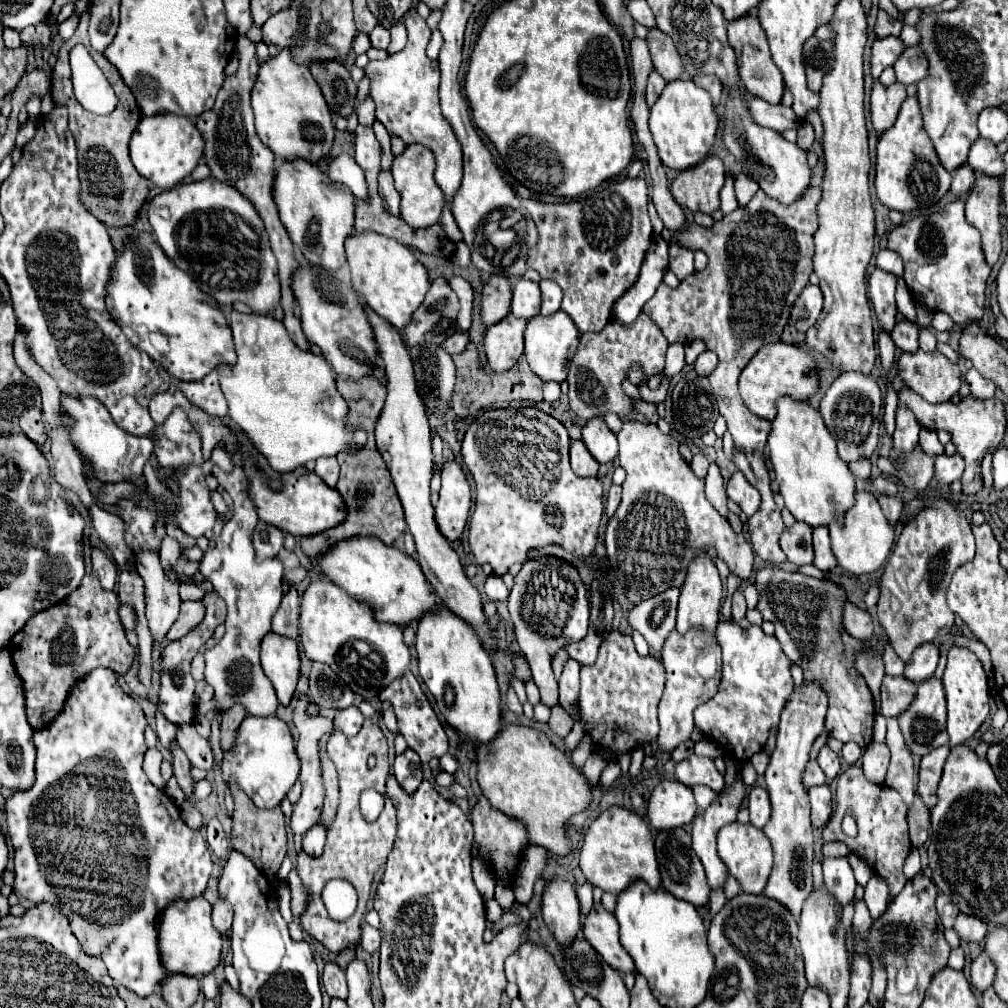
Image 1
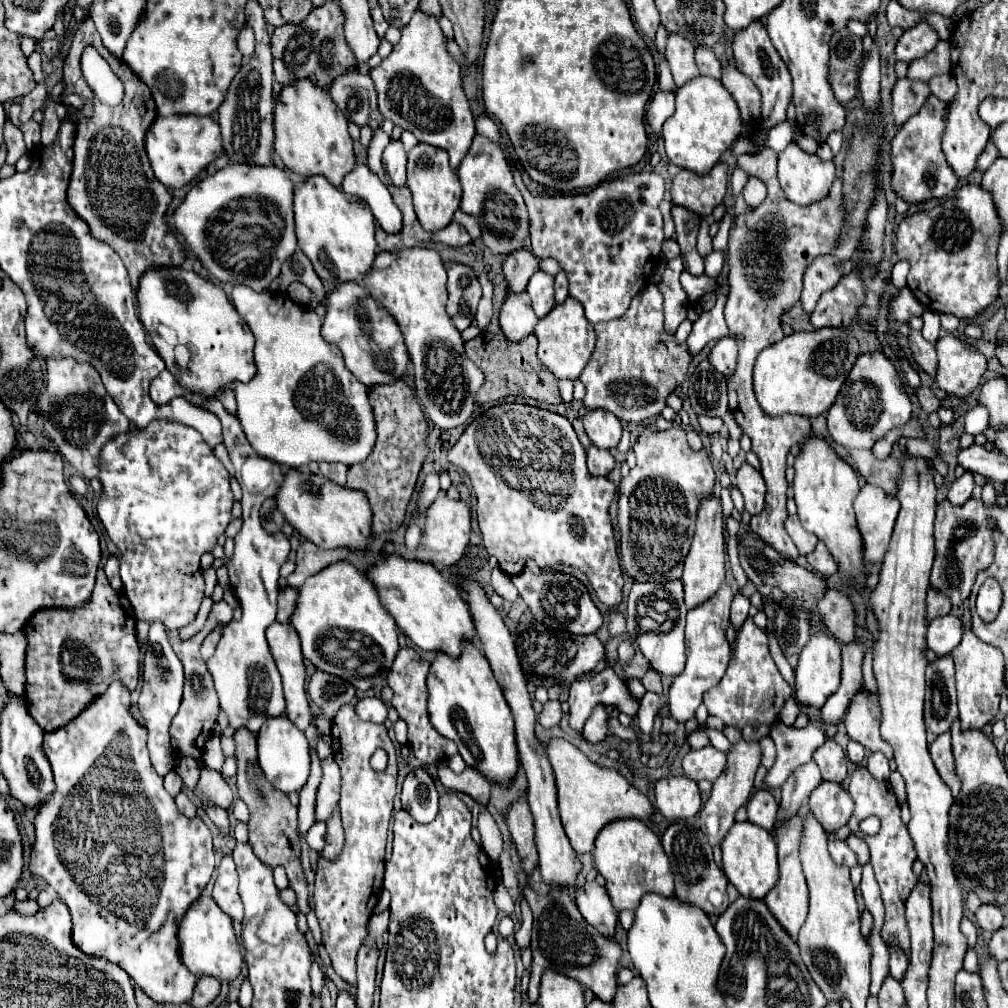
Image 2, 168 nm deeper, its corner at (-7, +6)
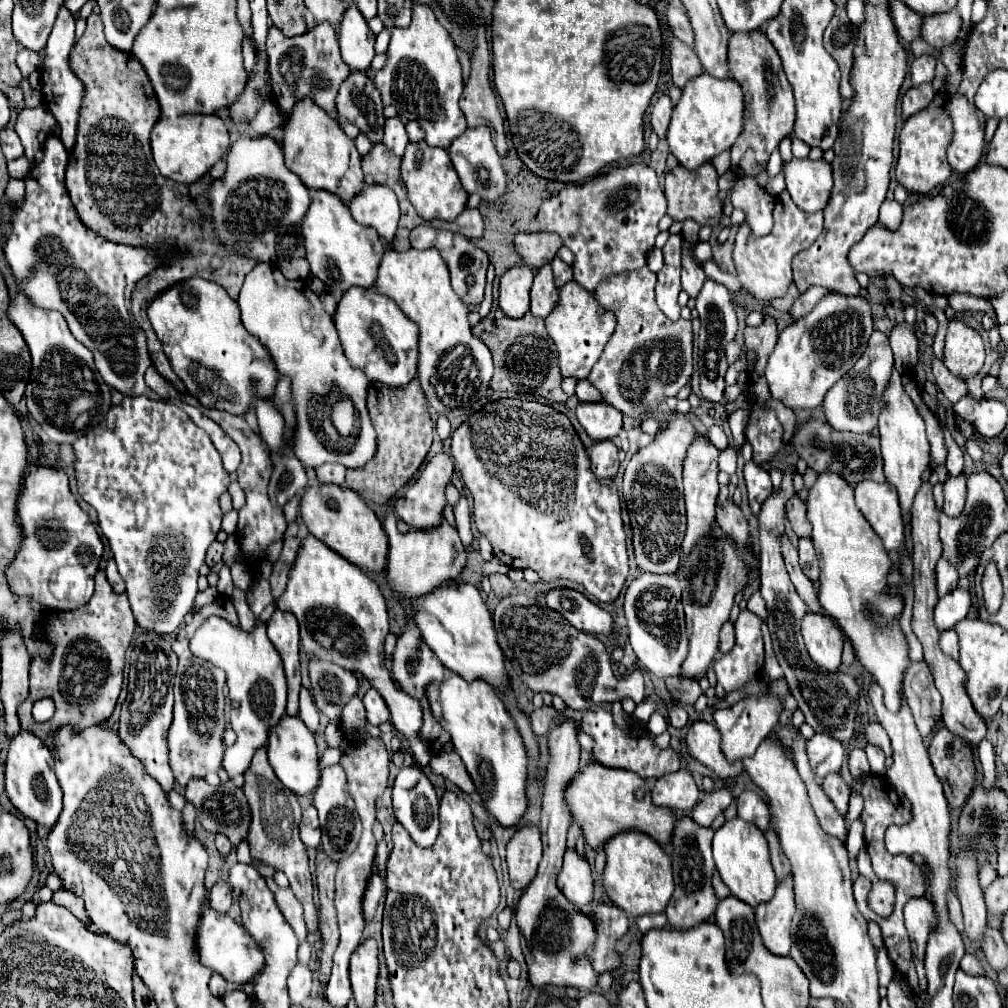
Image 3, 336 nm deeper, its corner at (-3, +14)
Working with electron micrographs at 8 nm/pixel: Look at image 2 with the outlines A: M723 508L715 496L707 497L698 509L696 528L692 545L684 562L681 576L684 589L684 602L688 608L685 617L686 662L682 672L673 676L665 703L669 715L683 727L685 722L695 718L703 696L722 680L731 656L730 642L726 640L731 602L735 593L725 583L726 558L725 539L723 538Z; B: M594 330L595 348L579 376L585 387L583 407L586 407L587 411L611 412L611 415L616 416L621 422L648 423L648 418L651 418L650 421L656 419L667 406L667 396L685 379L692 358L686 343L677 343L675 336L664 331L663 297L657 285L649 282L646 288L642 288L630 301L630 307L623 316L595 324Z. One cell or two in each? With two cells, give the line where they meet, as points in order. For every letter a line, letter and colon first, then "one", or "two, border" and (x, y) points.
A: two, border (724, 582), (710, 599), (688, 611)
B: one

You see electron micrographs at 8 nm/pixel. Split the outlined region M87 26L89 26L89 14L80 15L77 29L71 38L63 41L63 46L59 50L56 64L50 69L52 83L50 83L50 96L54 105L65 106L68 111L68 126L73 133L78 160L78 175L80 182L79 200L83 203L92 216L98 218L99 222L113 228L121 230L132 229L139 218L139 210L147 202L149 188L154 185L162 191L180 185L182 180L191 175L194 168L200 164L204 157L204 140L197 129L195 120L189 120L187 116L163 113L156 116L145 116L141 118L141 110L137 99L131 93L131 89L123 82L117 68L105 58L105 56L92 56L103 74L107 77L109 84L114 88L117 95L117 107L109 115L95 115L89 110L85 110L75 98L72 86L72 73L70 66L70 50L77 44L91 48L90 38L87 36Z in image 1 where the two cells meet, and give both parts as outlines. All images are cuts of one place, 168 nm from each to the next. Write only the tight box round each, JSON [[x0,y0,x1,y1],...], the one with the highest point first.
[[50,14,151,229],[130,113,204,191]]

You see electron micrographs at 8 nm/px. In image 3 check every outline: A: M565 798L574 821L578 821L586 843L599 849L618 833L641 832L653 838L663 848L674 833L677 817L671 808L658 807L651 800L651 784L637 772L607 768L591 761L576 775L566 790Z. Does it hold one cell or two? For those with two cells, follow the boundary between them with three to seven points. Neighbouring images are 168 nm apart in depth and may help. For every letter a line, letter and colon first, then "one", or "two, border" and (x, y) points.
A: one

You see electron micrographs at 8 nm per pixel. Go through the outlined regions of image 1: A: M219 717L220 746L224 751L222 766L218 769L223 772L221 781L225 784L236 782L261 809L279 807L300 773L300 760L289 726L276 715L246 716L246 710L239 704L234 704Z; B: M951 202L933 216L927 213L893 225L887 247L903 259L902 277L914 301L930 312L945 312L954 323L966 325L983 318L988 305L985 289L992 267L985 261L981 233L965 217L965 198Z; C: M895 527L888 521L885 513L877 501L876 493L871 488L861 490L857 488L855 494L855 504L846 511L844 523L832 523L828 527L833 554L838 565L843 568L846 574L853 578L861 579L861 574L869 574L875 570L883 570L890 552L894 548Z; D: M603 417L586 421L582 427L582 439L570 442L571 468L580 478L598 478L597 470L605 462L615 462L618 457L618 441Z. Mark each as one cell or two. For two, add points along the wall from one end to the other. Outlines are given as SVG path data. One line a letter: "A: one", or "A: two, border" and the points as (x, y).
A: two, border (246, 716), (237, 730), (234, 745), (224, 751)
B: one
C: one
D: two, border (582, 439), (581, 441), (586, 450), (602, 466)

